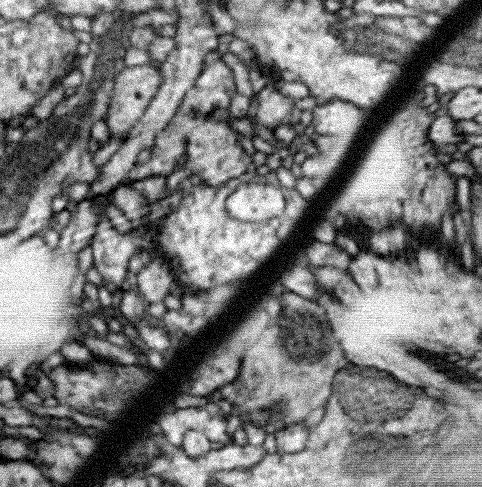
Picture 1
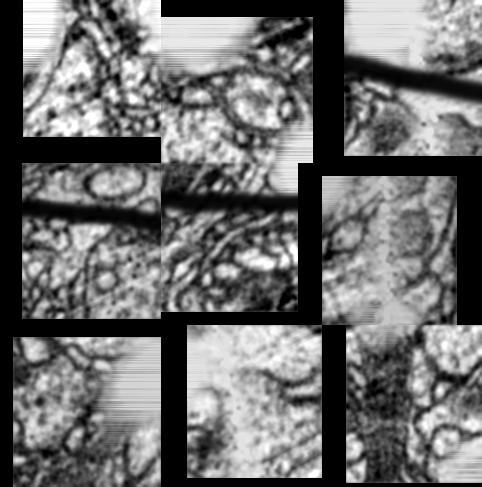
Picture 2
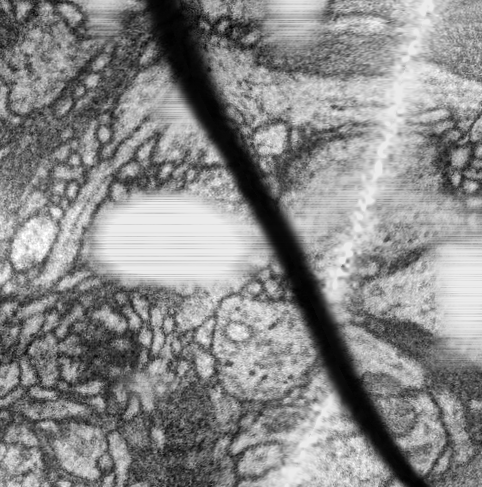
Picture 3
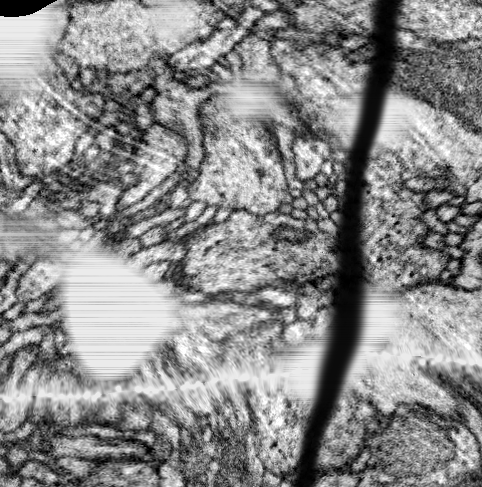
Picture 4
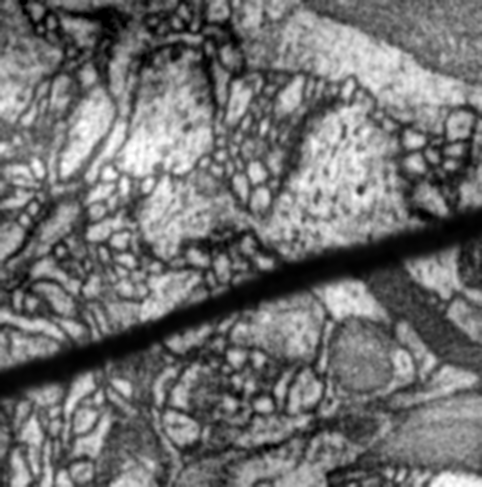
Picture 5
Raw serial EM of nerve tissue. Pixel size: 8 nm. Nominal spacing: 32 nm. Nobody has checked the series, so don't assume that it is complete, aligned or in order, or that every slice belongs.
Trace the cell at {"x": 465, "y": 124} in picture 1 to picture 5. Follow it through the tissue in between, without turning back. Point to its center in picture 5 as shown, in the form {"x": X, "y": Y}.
{"x": 458, "y": 151}

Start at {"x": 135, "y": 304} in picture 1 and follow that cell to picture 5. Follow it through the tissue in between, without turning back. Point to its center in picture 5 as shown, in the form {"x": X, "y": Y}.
{"x": 91, "y": 288}

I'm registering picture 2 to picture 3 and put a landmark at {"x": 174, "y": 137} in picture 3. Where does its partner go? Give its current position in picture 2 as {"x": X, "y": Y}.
{"x": 31, "y": 126}

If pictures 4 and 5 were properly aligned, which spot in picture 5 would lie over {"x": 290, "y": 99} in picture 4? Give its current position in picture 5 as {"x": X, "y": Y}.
{"x": 234, "y": 35}

